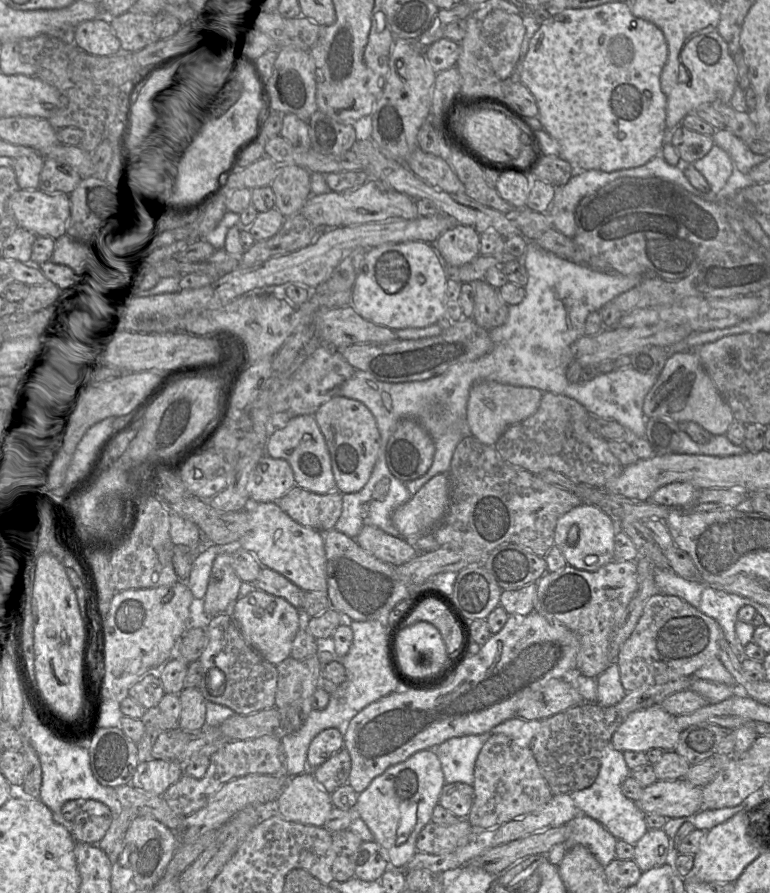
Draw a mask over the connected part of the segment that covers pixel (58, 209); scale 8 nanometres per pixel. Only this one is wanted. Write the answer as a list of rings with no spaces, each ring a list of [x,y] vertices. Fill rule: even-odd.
[[[19,189],[9,199],[18,226],[36,236],[53,239],[66,234],[70,217],[69,194],[47,193],[38,189]]]

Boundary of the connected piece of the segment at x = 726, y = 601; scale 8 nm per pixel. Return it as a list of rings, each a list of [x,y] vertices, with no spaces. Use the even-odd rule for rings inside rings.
[[[706,585],[698,608],[700,612],[719,623],[723,629],[725,639],[731,648],[740,654],[742,658],[743,647],[737,638],[735,624],[738,621],[739,609],[746,605],[753,607],[751,599]]]

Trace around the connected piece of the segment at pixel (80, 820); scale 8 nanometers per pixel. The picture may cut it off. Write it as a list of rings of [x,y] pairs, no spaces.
[[[94,799],[82,802],[72,821],[72,836],[75,842],[98,844],[109,829],[113,816],[110,808]]]

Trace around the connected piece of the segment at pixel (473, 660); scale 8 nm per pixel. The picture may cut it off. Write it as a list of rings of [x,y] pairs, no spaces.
[[[536,611],[525,616],[509,615],[503,628],[493,634],[476,655],[467,653],[462,658],[455,675],[446,683],[431,689],[404,689],[399,685],[399,691],[371,703],[351,719],[343,736],[344,748],[351,758],[348,784],[359,794],[389,767],[407,760],[419,751],[435,750],[454,737],[484,734],[516,717],[520,701],[550,680],[563,678],[576,667],[579,648],[579,638],[574,632],[554,624]]]

